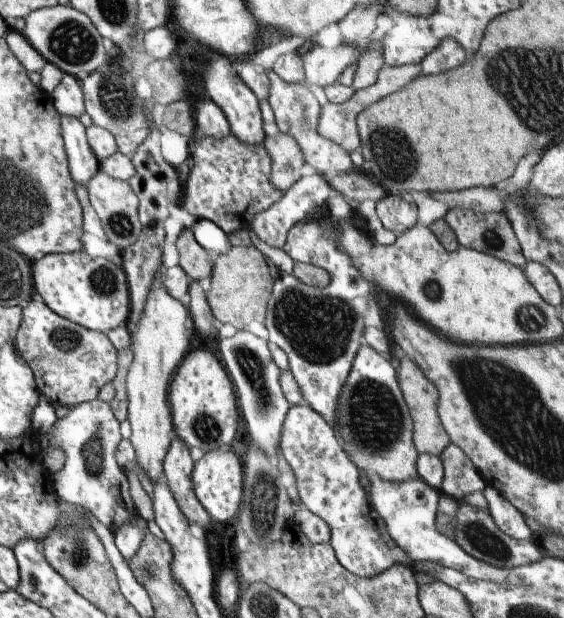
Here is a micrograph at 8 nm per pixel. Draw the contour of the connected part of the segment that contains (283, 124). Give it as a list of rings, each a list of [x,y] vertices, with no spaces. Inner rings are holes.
[[[269,70],[266,74],[271,86],[268,102],[273,109],[273,113],[275,113],[277,128],[279,128],[279,132],[295,138],[295,142],[297,142],[297,146],[303,154],[307,170],[318,172],[326,178],[349,172],[353,168],[350,154],[343,150],[339,144],[333,143],[333,140],[322,136],[317,130],[321,107],[311,89],[303,83],[289,84],[283,78],[279,78],[273,70]]]

